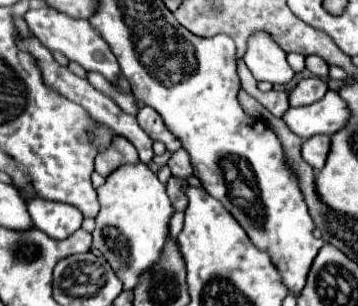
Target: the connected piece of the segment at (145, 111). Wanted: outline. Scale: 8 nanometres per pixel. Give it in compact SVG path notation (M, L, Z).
M142 107L138 111L136 119L138 119L140 127L150 135L150 139L162 141L166 145L166 151L174 153L180 149L180 141L176 141L176 137L170 131L166 131L164 121L160 119L160 115L156 115L156 111L152 107Z

